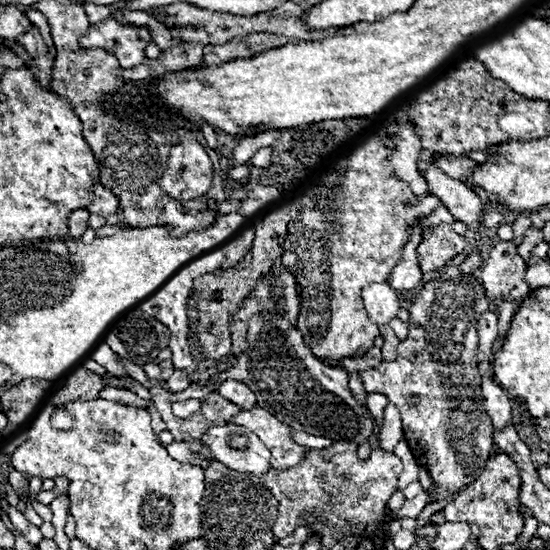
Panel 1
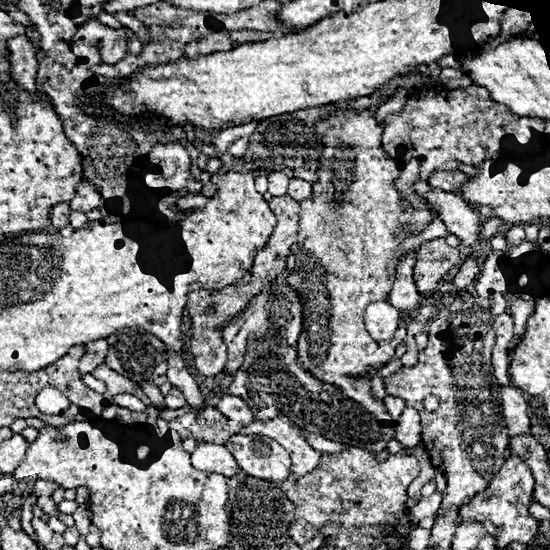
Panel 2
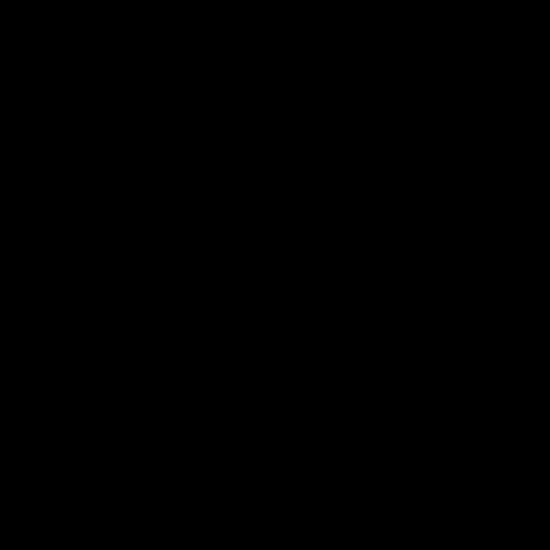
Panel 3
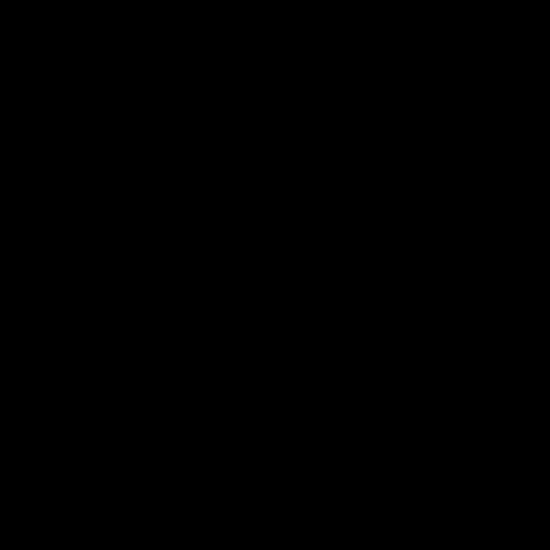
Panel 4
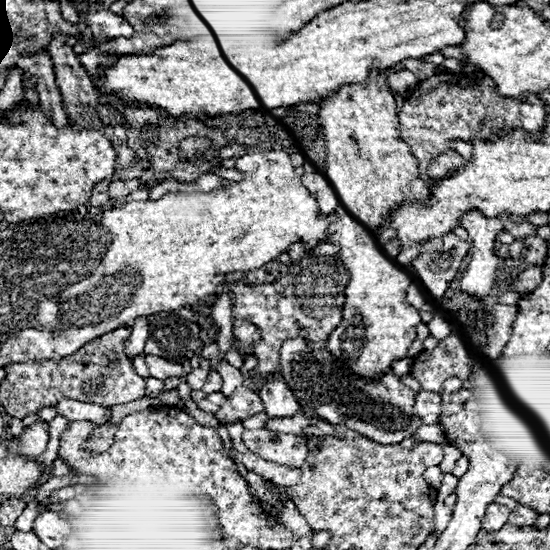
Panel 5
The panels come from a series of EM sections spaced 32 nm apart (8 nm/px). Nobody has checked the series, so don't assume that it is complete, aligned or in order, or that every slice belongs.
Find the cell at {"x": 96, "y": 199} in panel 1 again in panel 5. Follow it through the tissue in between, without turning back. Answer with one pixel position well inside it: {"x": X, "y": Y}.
{"x": 120, "y": 189}

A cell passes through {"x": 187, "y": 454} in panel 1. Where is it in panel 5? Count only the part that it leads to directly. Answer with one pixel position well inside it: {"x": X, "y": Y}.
{"x": 371, "y": 495}

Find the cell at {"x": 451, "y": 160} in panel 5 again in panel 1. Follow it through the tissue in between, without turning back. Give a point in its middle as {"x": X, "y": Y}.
{"x": 455, "y": 167}

